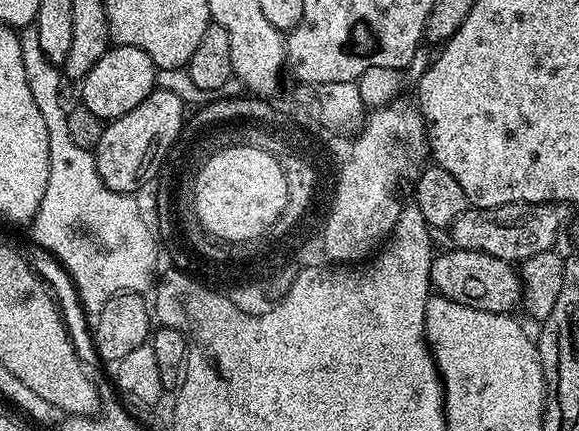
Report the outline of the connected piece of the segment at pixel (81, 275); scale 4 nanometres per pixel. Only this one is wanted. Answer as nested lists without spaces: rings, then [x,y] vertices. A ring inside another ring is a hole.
[[[27,30],[22,33],[21,36],[23,42],[23,61],[25,62],[25,78],[29,78],[29,90],[33,94],[33,102],[37,102],[37,110],[41,110],[41,118],[45,118],[45,130],[49,130],[49,182],[45,186],[45,198],[41,200],[41,206],[33,221],[33,227],[35,227],[35,240],[34,243],[42,249],[48,250],[52,255],[59,260],[60,264],[66,268],[68,274],[71,276],[72,282],[75,284],[76,290],[79,292],[79,297],[82,300],[83,307],[88,313],[98,314],[101,309],[104,308],[105,302],[111,300],[112,297],[119,295],[122,291],[137,292],[143,294],[143,286],[145,284],[153,284],[157,268],[150,264],[149,254],[146,252],[146,245],[139,242],[135,245],[129,242],[127,236],[127,223],[135,222],[139,218],[139,204],[134,199],[136,198],[130,192],[114,192],[109,190],[109,186],[105,186],[105,182],[101,178],[101,174],[97,170],[95,165],[95,158],[90,148],[82,148],[77,146],[77,142],[73,142],[73,137],[69,134],[69,122],[67,121],[67,113],[69,111],[68,105],[63,105],[59,101],[59,76],[61,80],[61,72],[56,65],[49,62],[49,58],[45,58],[45,50],[43,49],[43,43],[39,41],[39,33],[35,30]],[[105,251],[112,251],[117,254],[117,258],[113,258],[113,254],[105,256]]]

